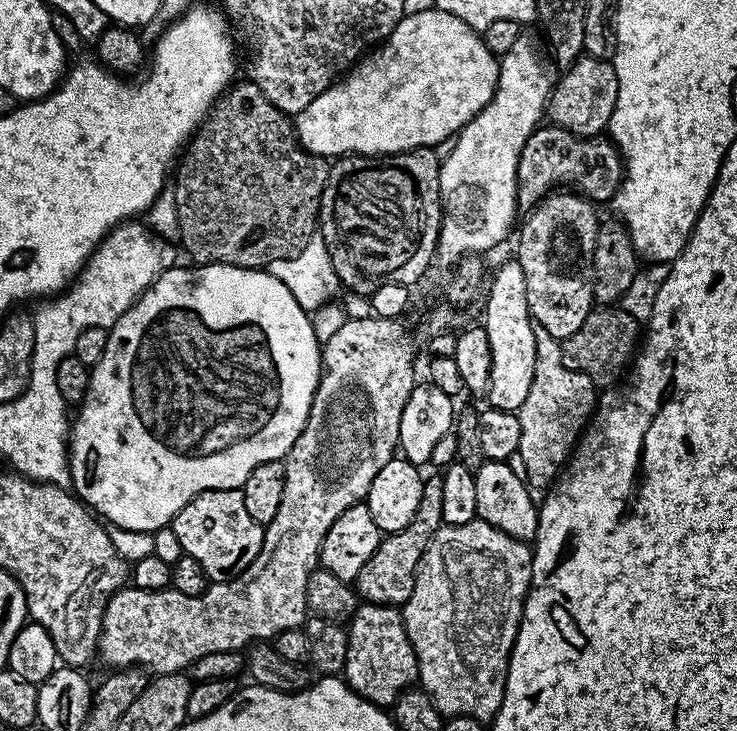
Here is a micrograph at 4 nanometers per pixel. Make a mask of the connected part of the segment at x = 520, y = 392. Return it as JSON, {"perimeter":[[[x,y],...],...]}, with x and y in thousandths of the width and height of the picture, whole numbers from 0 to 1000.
{"perimeter":[[[691,353],[691,356],[674,369],[673,379],[670,379],[669,383],[666,379],[665,387],[659,394],[659,405],[661,399],[662,412],[657,416],[657,439],[654,439],[654,447],[659,457],[659,462],[665,462],[665,528],[662,529],[659,547],[666,557],[674,558],[676,561],[704,565],[708,550],[714,550],[714,539],[719,539],[719,523],[725,523],[725,495],[727,494],[727,469],[725,468],[723,454],[725,439],[716,425],[716,415],[714,413],[714,380],[708,375],[706,357],[699,353]]]}

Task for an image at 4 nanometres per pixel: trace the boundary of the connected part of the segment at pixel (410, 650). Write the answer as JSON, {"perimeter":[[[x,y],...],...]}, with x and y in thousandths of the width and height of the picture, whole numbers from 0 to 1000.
{"perimeter":[[[484,825],[483,836],[476,841],[469,863],[472,882],[469,884],[469,903],[464,927],[487,952],[497,955],[503,963],[512,963],[513,967],[522,971],[531,970],[537,956],[552,941],[560,940],[570,927],[567,900],[562,895],[562,884],[548,860],[547,836],[531,826]]]}

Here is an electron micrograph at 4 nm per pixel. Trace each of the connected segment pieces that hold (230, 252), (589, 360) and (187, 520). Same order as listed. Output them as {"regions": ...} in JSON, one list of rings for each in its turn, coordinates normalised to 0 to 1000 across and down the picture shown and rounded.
{"regions":[[[[316,114],[288,144],[236,235],[239,253],[232,253],[231,261],[242,287],[242,328],[267,363],[316,361],[358,369],[366,358],[410,347],[415,331],[431,317],[434,272],[442,260],[446,220],[415,208],[402,187],[398,160],[377,150],[347,114],[335,114]]],[[[809,419],[795,435],[795,440],[790,440],[790,446],[784,446],[779,457],[773,457],[773,462],[760,466],[760,477],[767,501],[795,512],[795,517],[801,517],[810,532],[825,534],[847,508],[853,508],[870,460],[870,439],[855,435],[849,424],[839,419]]],[[[303,668],[269,676],[236,707],[231,721],[246,743],[248,759],[263,763],[288,796],[315,793],[355,752],[360,718],[345,714],[334,699],[331,676],[323,668]]]]}

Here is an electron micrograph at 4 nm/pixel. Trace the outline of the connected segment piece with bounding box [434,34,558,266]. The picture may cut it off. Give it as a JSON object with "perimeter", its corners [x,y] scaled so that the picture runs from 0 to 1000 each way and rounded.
{"perimeter":[[[708,47],[687,74],[677,78],[678,100],[665,140],[645,161],[623,179],[621,200],[597,227],[597,324],[592,332],[590,360],[617,364],[631,350],[662,347],[689,323],[695,300],[703,294],[700,282],[700,234],[708,200],[739,163],[744,133],[749,130],[757,108],[756,94],[734,56],[716,47]]]}

